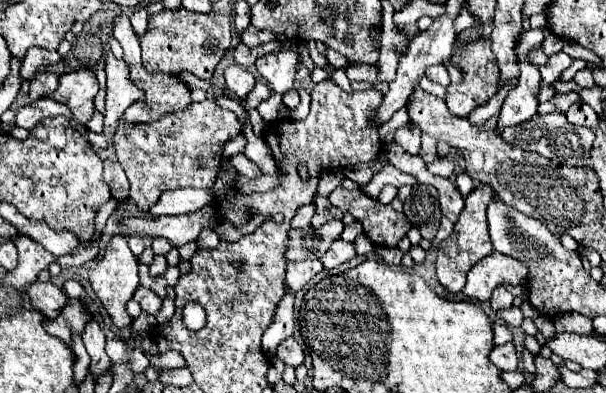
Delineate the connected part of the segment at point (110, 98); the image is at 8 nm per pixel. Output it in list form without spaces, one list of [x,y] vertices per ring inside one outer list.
[[[114,55],[106,57],[106,77],[108,77],[108,91],[106,91],[106,115],[104,127],[112,129],[122,119],[124,111],[138,99],[142,99],[142,91],[132,83],[128,65],[118,61]]]

